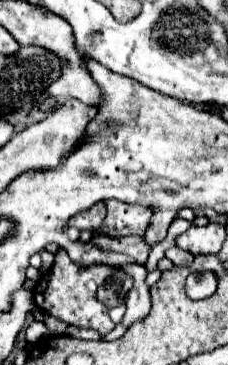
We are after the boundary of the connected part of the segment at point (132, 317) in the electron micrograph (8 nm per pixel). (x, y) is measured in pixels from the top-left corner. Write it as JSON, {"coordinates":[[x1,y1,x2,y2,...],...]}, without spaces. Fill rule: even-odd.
{"coordinates":[[124,265,122,269,130,277,134,277,134,287,128,293,126,313,122,317,122,325,130,327,132,323,136,323,142,317,146,317,146,313,150,311,150,293,148,293,148,285,144,283,144,277,146,277,144,265]]}

